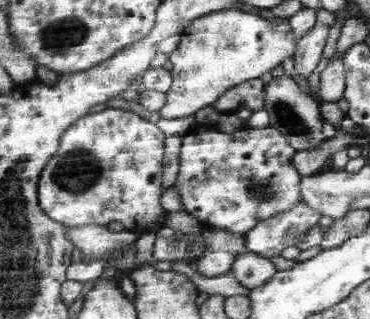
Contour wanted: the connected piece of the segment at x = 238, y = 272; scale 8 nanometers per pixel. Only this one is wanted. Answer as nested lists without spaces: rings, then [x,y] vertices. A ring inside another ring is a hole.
[[[248,252],[238,255],[232,273],[242,286],[252,290],[264,286],[276,276],[278,268],[269,258]]]

